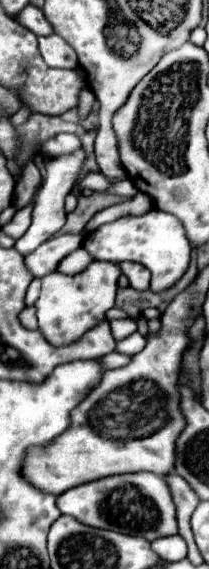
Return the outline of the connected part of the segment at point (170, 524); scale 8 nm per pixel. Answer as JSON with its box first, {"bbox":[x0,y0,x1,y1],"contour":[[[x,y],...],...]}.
{"bbox":[57,472,179,542],"contour":[[[153,472],[117,474],[117,476],[107,476],[107,478],[99,478],[99,480],[75,486],[57,496],[57,508],[61,510],[61,514],[73,516],[87,526],[107,528],[121,534],[143,536],[149,542],[153,542],[159,536],[171,536],[179,532],[169,488],[165,486],[165,480]]]}

